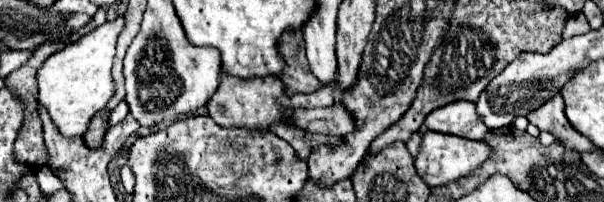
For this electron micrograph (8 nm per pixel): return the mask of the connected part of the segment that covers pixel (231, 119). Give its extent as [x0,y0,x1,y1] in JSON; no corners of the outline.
[208,73,336,131]

